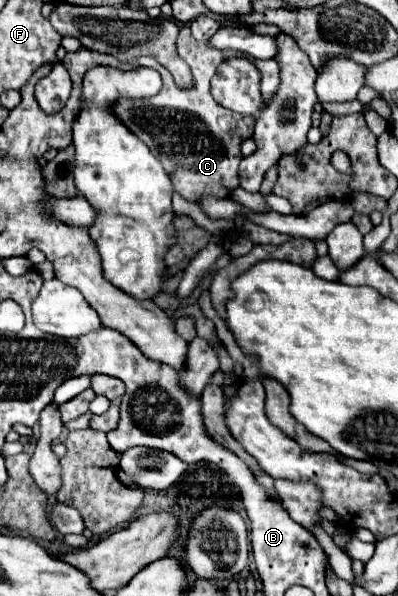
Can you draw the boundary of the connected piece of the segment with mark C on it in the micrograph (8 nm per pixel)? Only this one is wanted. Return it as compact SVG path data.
M187 25L181 27L179 39L177 39L177 51L187 61L187 65L193 71L195 87L189 91L181 91L175 83L169 71L161 67L153 57L139 57L129 61L129 69L139 67L151 67L159 71L163 79L163 87L157 95L147 99L123 99L115 101L111 107L115 117L131 131L135 133L149 151L161 161L165 171L169 173L175 191L195 203L205 195L215 195L217 199L231 195L239 187L239 175L237 167L243 159L241 155L241 143L245 139L253 137L253 115L239 115L229 113L221 105L215 103L209 91L209 81L217 71L217 65L225 59L237 55L235 51L221 51L211 47L207 41L193 39Z

